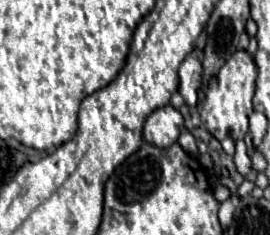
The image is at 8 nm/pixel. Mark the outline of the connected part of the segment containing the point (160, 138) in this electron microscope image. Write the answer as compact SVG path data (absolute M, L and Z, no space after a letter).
M166 105L156 109L144 123L144 141L154 147L170 147L178 141L184 119L180 111Z

